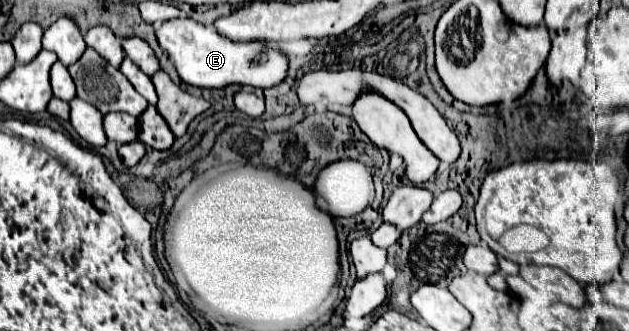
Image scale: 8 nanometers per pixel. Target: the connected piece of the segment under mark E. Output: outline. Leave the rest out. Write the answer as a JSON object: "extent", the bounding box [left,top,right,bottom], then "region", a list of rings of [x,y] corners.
{"extent":[155,18,287,88],"region":[[[173,18],[161,24],[161,28],[155,30],[159,46],[169,54],[173,60],[179,76],[183,82],[199,88],[223,88],[227,84],[251,84],[257,88],[269,88],[277,86],[287,76],[287,58],[279,50],[265,48],[263,42],[231,42],[217,34],[213,28],[207,28],[195,20],[189,18]]]}

